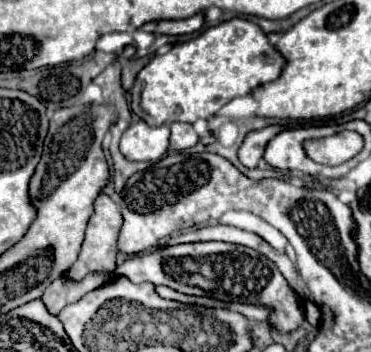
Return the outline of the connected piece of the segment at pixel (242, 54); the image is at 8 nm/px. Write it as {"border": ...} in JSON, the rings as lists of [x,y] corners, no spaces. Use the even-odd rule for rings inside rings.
{"border":[[[236,17],[204,29],[186,43],[173,45],[164,55],[152,57],[136,75],[136,81],[144,83],[140,91],[140,109],[158,125],[208,119],[230,99],[250,95],[254,87],[278,79],[282,65],[284,59],[268,43],[266,33],[256,23]]]}

